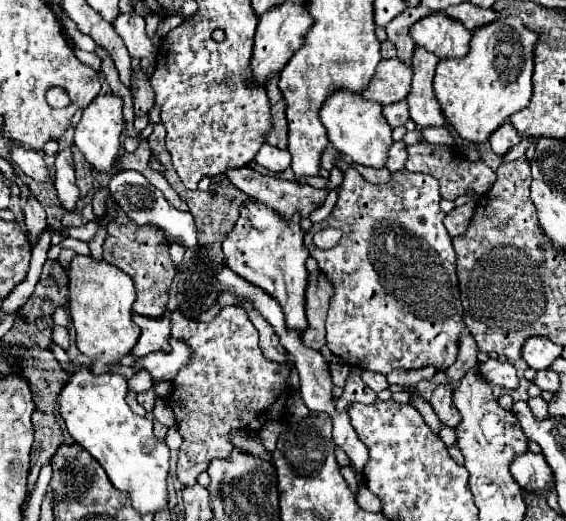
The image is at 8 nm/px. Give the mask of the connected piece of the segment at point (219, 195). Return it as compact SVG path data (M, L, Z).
M156 122L154 124L154 132L150 134L148 142L150 142L150 148L152 148L152 154L156 154L156 158L160 158L160 162L166 166L166 180L170 182L170 186L180 194L180 198L188 204L188 212L192 212L192 216L196 218L196 228L198 228L198 244L212 244L212 242L224 242L224 238L232 232L236 220L238 220L238 214L240 214L240 206L244 206L248 202L248 196L244 192L240 192L224 174L216 174L210 178L210 188L206 192L200 192L200 190L188 190L176 170L172 170L172 160L170 160L170 154L166 150L166 144L164 144L164 124L162 122Z

